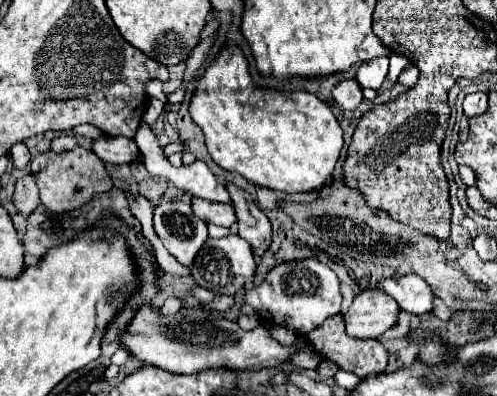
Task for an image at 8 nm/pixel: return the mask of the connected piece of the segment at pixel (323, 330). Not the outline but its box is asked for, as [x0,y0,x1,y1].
[309,313,387,379]

